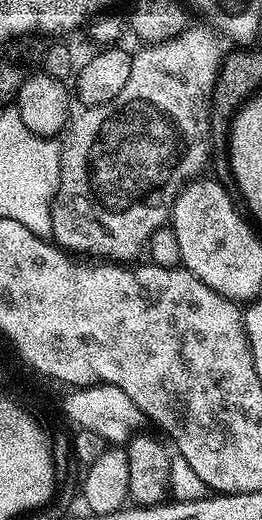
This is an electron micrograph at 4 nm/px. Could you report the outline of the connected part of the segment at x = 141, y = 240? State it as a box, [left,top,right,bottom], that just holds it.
[51,26,222,262]

